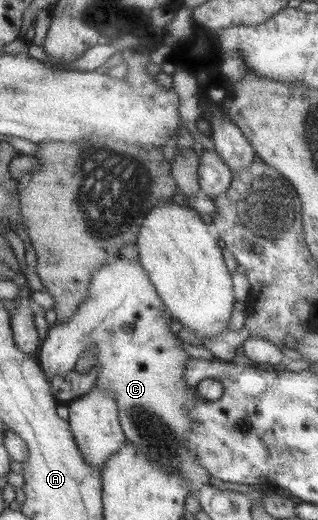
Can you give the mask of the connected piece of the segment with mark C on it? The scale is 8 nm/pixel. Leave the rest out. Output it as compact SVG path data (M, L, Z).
M119 254L119 257L105 262L92 271L88 296L66 322L49 327L48 335L40 346L37 358L50 381L55 374L65 375L73 370L81 354L90 345L96 345L94 355L98 365L96 384L112 393L117 406L119 423L126 439L134 445L137 453L146 455L165 473L176 473L182 479L186 479L189 496L199 497L200 489L210 484L209 479L212 475L198 462L198 457L188 442L190 429L192 429L190 409L196 404L198 397L186 382L185 370L190 356L185 352L184 343L179 336L173 333L170 325L167 324L166 310L140 258L127 259Z

